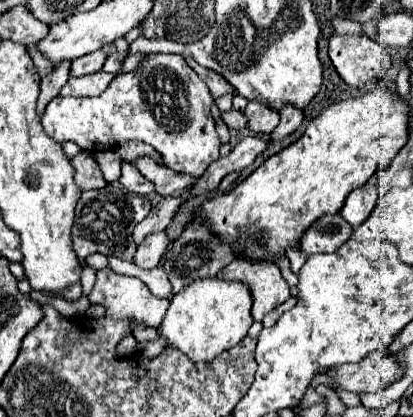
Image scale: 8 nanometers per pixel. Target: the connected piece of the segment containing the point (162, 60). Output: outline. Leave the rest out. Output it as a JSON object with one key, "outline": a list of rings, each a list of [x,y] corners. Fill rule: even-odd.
{"outline":[[[148,54],[136,72],[116,76],[98,98],[52,98],[44,110],[42,124],[54,140],[72,140],[88,152],[110,150],[126,140],[140,140],[164,156],[166,168],[180,174],[202,176],[206,168],[218,160],[220,148],[220,138],[210,114],[212,102],[214,98],[208,86],[186,64],[184,56]]]}

